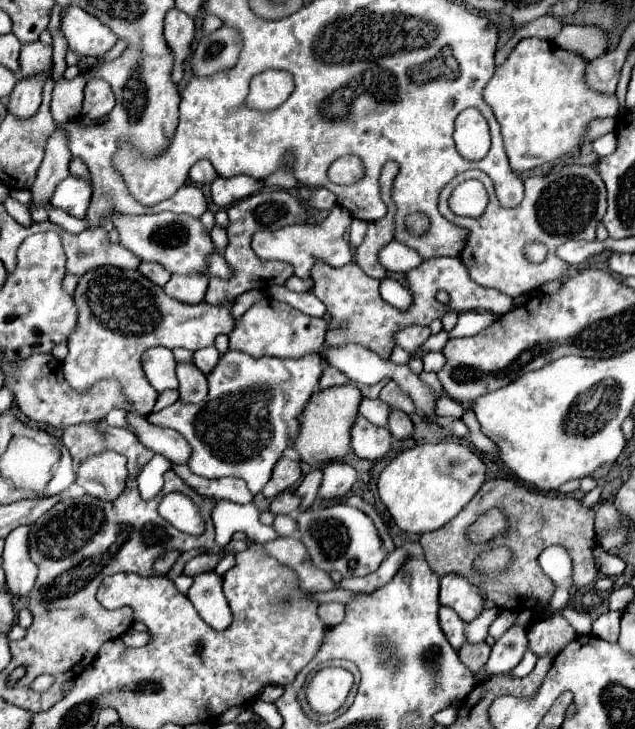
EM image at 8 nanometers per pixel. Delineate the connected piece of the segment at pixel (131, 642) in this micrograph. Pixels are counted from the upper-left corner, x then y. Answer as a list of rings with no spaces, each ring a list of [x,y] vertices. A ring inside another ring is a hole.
[[[129,628],[129,630],[121,636],[121,642],[123,642],[127,648],[145,646],[145,644],[149,642],[149,634],[141,634],[141,632],[137,632],[135,628]]]

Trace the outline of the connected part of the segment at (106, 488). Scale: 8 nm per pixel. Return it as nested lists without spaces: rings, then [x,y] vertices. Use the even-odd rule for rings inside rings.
[[[99,452],[85,458],[77,468],[77,484],[99,500],[115,500],[127,480],[127,458],[117,452]]]

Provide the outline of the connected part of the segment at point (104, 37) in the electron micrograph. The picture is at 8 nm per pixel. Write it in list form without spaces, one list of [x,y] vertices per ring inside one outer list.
[[[69,4],[61,10],[61,32],[69,48],[79,56],[103,58],[117,42],[117,36],[105,24],[85,14],[77,4]]]

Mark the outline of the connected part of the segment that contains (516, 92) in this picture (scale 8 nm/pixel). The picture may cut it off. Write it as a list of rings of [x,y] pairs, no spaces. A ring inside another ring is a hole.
[[[527,38],[515,46],[503,66],[497,66],[495,76],[483,90],[483,100],[493,108],[501,126],[505,154],[515,174],[573,152],[579,148],[581,134],[591,120],[617,116],[619,104],[615,96],[587,88],[583,80],[585,64],[583,58],[561,50],[553,42]]]

